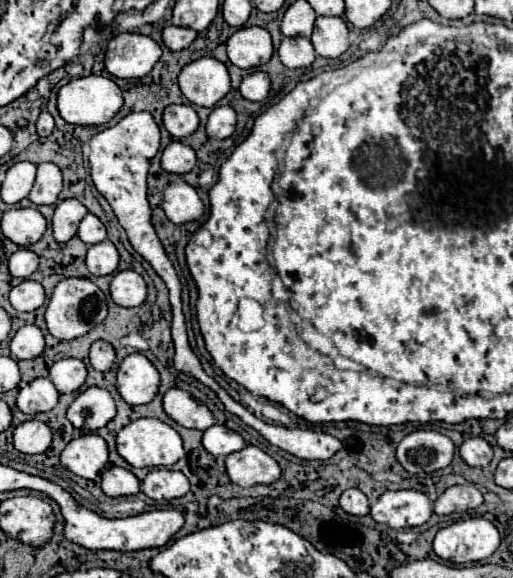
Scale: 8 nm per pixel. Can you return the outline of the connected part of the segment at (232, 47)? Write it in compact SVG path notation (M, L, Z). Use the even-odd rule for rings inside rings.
M240 27L234 35L230 35L226 47L228 59L240 69L268 63L274 51L270 33L264 27Z

